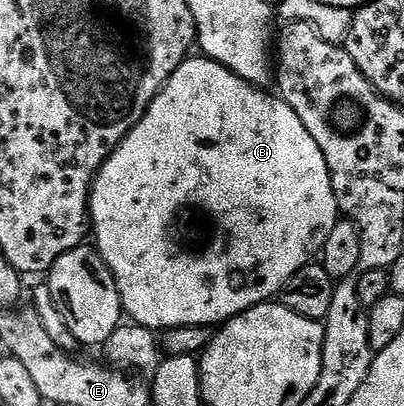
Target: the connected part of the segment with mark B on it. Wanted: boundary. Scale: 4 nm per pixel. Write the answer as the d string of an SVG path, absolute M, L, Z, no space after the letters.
M189 57L182 65L178 65L178 69L174 69L172 76L164 82L163 89L146 109L146 113L136 120L128 136L112 150L112 155L100 166L88 192L90 235L91 238L96 238L96 250L106 261L110 273L114 273L123 314L133 324L151 329L211 328L212 323L223 325L243 311L249 311L251 307L275 300L286 281L290 281L290 277L294 277L298 269L313 262L314 257L323 252L326 237L330 237L330 229L334 229L334 225L341 218L326 157L322 157L318 141L310 137L298 113L294 113L294 109L290 109L290 105L286 105L283 99L252 86L222 64L207 57L199 58Z

